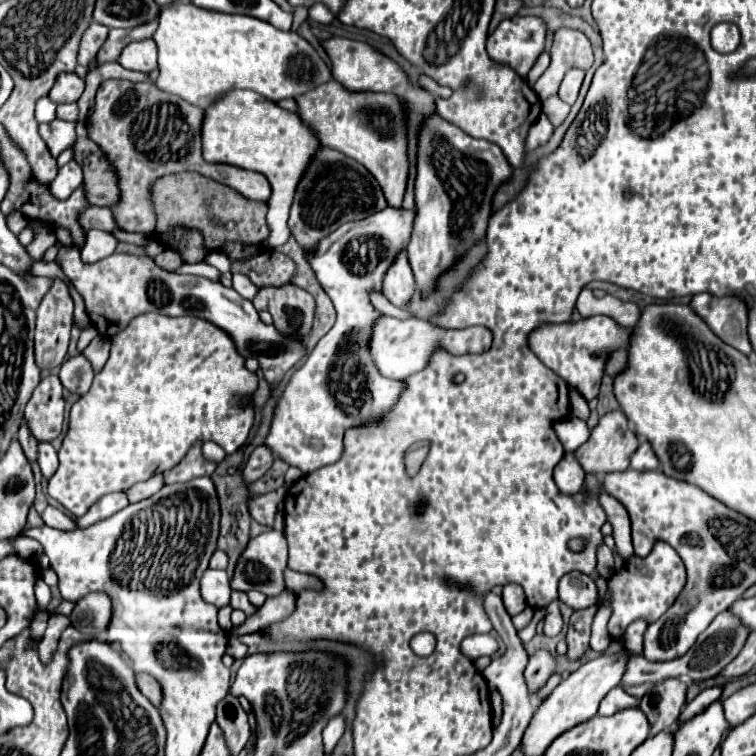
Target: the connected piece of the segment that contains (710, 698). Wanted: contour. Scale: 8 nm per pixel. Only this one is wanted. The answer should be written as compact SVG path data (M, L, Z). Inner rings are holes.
M712 686L712 688L706 688L706 690L702 690L690 704L686 704L684 706L684 710L682 710L682 716L680 716L680 722L686 722L686 720L690 720L692 716L696 716L696 714L700 714L708 704L712 704L712 702L716 702L720 696L722 696L722 690L724 690L724 686Z

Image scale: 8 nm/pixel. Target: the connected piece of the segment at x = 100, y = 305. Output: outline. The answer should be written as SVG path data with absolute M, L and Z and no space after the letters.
M62 246L56 262L70 278L70 282L76 286L76 290L82 294L92 324L98 328L100 334L108 338L124 330L124 326L128 326L128 322L136 314L144 312L158 312L164 316L190 314L222 328L232 338L236 350L244 358L254 356L260 362L260 368L270 386L276 386L282 380L282 376L306 356L306 346L302 342L290 340L288 336L280 334L272 324L264 324L258 318L258 312L250 300L240 298L240 294L236 294L230 288L224 288L220 282L162 270L148 256L112 254L96 264L82 264L76 246L72 248Z

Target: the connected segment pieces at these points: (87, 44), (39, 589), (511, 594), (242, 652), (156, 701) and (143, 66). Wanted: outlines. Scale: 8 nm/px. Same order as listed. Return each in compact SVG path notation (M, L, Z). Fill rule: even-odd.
M92 22L92 24L88 26L88 30L82 34L80 50L78 50L78 64L88 66L88 62L98 54L98 50L100 50L100 46L104 44L106 36L108 36L108 28Z
M36 578L36 590L34 590L34 594L36 594L38 604L48 606L48 602L50 602L50 588L48 588L48 584L44 582L44 578Z
M506 584L502 590L502 600L507 612L511 617L524 610L526 607L526 596L522 586L518 584Z
M230 638L226 652L234 659L244 658L247 653L247 646L242 644L237 638Z
M136 674L136 686L138 690L154 704L154 706L160 706L160 700L162 700L162 690L160 690L160 684L148 676L148 674Z
M154 40L130 42L116 60L120 66L138 72L152 72L156 68L156 44Z

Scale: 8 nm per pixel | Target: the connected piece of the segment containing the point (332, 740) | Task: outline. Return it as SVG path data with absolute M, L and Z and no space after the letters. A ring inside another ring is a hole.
M340 716L332 718L332 720L324 726L322 736L324 736L324 748L326 748L326 752L330 752L330 748L336 746L336 742L338 742L340 736L342 736L342 732L344 732L344 718L340 718Z

